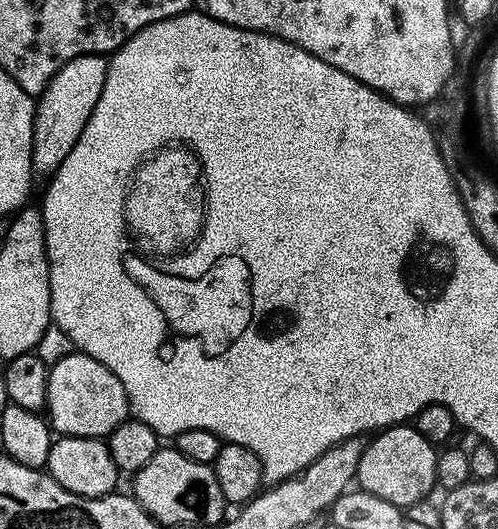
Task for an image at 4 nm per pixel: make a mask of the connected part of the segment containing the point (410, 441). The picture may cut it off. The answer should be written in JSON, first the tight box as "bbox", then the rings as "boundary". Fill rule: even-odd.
{"bbox":[356,423,438,507],"boundary":[[[403,423],[392,425],[375,432],[367,440],[364,455],[360,455],[356,481],[367,493],[376,495],[380,499],[388,499],[388,503],[392,503],[393,505],[409,507],[421,502],[427,496],[425,493],[430,488],[432,490],[435,488],[437,458],[438,453],[436,452],[435,446],[431,445],[428,439],[424,439],[424,435],[420,435],[420,431],[416,431],[413,424]]]}

